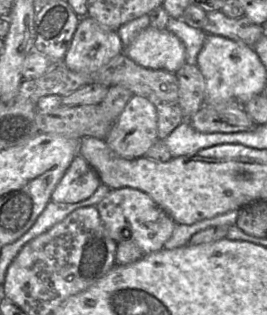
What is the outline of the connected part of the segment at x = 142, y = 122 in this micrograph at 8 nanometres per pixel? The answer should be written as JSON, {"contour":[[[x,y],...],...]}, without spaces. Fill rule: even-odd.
{"contour":[[[137,95],[128,101],[105,138],[110,149],[124,159],[146,156],[157,140],[156,108]]]}

